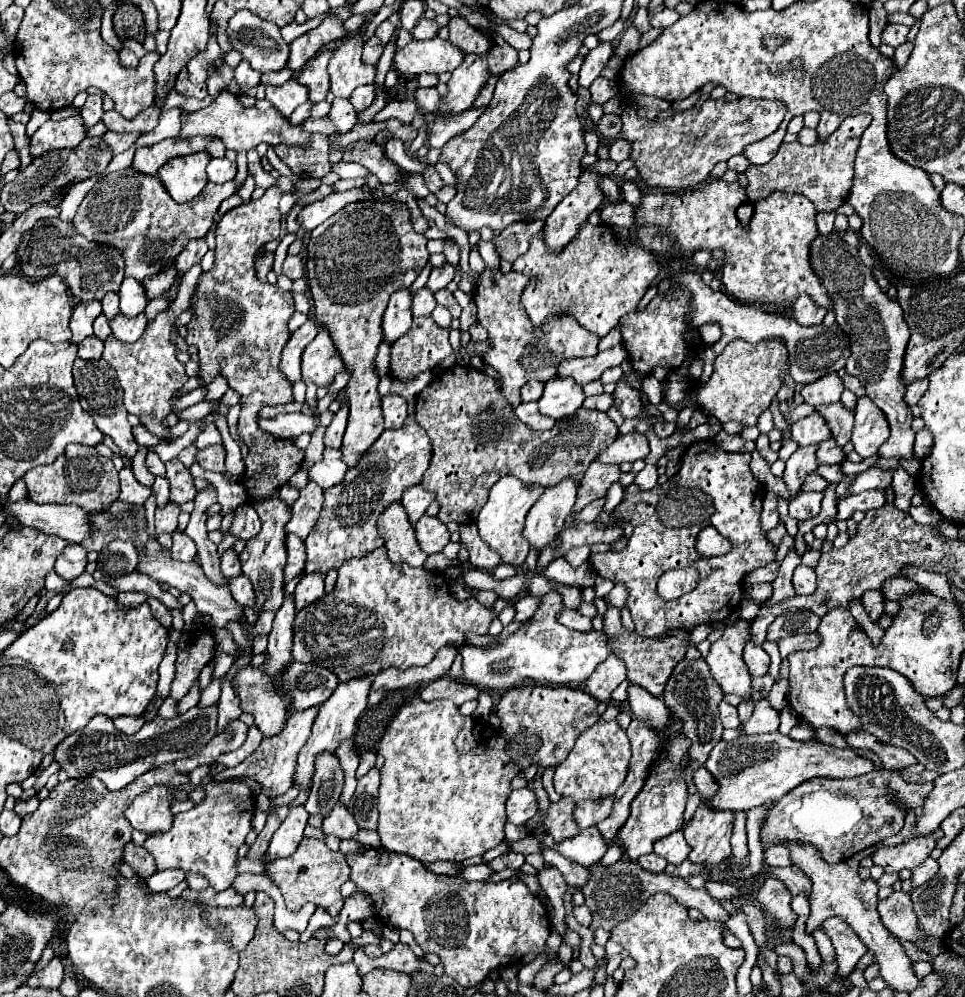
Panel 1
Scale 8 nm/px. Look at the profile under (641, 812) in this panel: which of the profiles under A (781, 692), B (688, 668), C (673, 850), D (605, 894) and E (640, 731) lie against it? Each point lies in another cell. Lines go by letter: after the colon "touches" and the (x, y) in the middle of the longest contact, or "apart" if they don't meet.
A: apart
B: touches (685, 777)
C: touches (664, 836)
D: touches (630, 859)
E: touches (638, 792)

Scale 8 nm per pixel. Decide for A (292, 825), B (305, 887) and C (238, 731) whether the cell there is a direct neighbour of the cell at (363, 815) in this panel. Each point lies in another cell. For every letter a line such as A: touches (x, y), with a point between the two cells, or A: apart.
A: apart
B: apart
C: apart

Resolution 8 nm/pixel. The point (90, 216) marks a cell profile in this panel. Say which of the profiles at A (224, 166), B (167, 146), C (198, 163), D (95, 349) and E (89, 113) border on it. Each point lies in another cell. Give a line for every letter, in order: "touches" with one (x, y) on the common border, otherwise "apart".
A: touches (220, 183)
B: touches (146, 173)
C: touches (171, 196)
D: apart
E: apart

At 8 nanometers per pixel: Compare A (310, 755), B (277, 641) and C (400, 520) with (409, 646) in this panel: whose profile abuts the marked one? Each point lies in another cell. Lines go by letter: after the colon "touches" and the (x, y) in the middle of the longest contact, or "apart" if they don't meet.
A: touches (356, 679)
B: touches (292, 636)
C: touches (399, 562)

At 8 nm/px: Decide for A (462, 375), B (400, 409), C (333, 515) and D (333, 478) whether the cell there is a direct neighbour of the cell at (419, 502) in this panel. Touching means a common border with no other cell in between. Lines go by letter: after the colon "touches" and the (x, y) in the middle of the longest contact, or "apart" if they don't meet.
A: touches (428, 490)
B: apart
C: touches (407, 488)
D: apart

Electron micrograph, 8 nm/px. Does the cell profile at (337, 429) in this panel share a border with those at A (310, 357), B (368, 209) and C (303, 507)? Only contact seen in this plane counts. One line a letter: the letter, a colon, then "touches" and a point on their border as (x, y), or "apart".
A: apart
B: touches (346, 423)
C: apart

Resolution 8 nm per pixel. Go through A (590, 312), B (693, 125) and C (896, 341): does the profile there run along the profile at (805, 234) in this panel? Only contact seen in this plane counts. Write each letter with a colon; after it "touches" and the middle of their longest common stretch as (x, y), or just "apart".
A: touches (648, 251)
B: touches (661, 188)
C: touches (816, 274)

